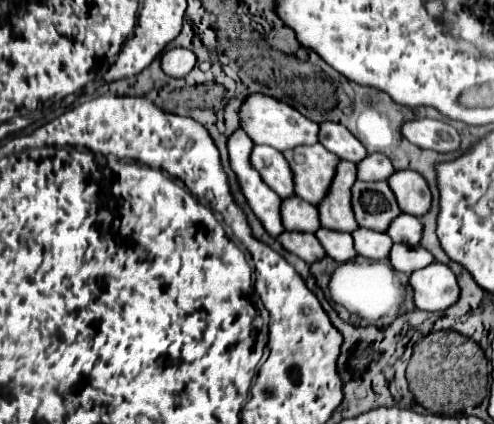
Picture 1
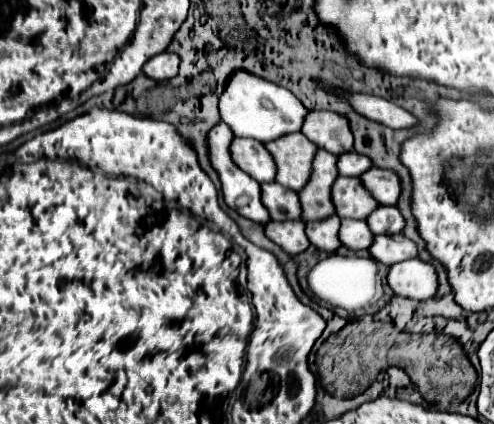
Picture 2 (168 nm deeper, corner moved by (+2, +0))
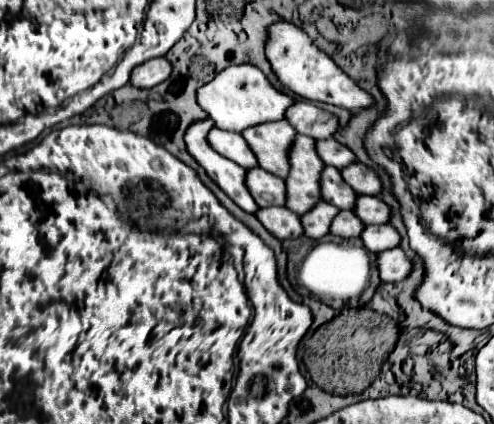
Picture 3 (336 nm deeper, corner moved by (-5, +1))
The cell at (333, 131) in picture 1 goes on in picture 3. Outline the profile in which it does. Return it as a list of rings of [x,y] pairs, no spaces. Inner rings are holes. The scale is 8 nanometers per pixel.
[[[295,102],[291,108],[287,108],[287,122],[305,136],[311,136],[315,140],[331,138],[333,132],[337,132],[339,122],[333,114],[309,104],[309,102]]]

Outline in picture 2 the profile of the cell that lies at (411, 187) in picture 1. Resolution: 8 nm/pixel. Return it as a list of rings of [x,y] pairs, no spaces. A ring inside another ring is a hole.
[[[372,167],[360,179],[362,179],[364,187],[374,195],[374,199],[380,201],[380,205],[398,205],[398,199],[402,193],[398,173],[394,173],[390,169]]]

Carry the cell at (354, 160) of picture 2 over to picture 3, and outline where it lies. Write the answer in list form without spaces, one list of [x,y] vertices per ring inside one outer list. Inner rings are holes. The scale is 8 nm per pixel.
[[[327,138],[327,140],[315,140],[315,150],[319,152],[319,158],[329,164],[329,166],[335,166],[335,168],[345,168],[349,166],[351,162],[355,162],[355,156],[349,148],[345,148],[343,144],[335,142],[333,138]]]

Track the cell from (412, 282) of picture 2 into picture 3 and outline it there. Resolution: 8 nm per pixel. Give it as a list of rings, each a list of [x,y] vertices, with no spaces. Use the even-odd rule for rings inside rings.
[[[391,248],[377,254],[377,268],[383,282],[399,282],[411,272],[411,262],[401,248]]]

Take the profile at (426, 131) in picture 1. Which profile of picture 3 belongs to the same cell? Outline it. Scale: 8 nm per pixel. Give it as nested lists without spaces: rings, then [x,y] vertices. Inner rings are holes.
[[[281,20],[281,22],[271,24],[271,28],[267,28],[265,56],[267,56],[267,62],[271,64],[271,70],[277,76],[277,80],[287,90],[291,90],[307,100],[333,104],[333,106],[347,108],[347,110],[359,110],[359,108],[373,104],[373,98],[365,90],[361,90],[323,50],[313,46],[311,38],[299,26],[291,24],[291,22]]]

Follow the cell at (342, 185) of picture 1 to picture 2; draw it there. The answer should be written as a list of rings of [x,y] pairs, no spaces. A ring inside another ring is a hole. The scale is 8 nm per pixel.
[[[318,149],[312,169],[314,171],[308,185],[298,193],[304,221],[320,221],[324,217],[336,215],[336,209],[332,205],[332,185],[338,177],[336,155]]]

